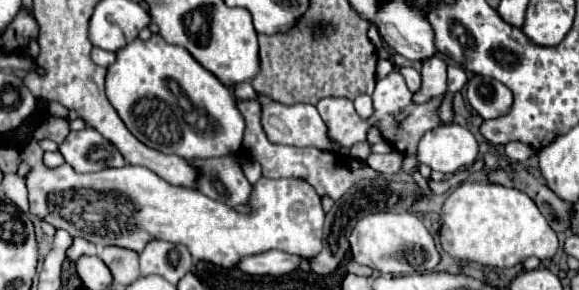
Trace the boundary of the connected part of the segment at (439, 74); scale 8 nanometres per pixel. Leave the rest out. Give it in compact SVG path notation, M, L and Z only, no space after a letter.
M438 56L424 60L422 86L418 92L414 92L412 102L424 104L436 96L442 96L444 92L446 92L446 62Z

